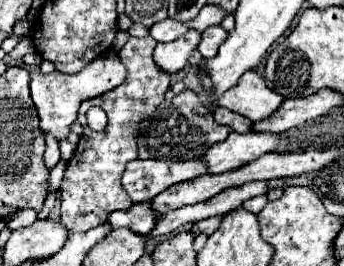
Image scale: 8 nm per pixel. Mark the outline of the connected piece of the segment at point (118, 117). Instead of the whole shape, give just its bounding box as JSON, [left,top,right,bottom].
[60,37,170,233]

